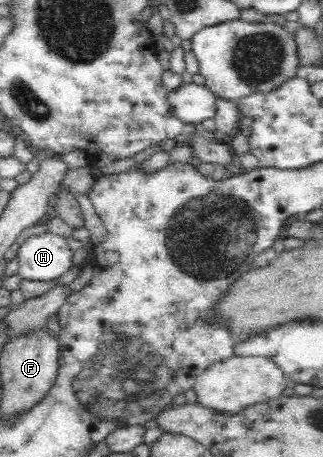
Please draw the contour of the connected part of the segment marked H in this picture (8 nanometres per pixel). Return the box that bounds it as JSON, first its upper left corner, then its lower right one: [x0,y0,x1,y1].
[17,231,72,280]

